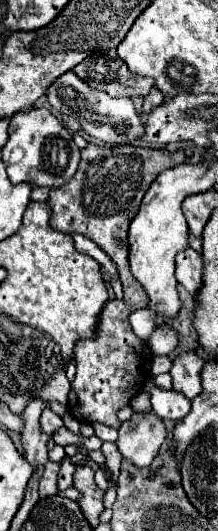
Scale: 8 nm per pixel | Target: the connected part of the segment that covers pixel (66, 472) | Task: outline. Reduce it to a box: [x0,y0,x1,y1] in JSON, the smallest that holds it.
[58,457,76,491]

